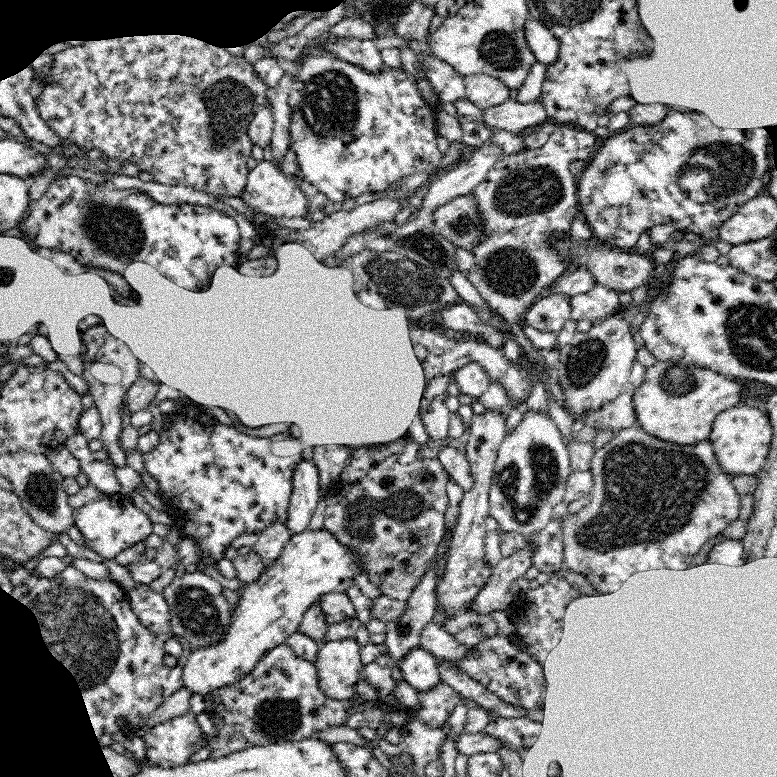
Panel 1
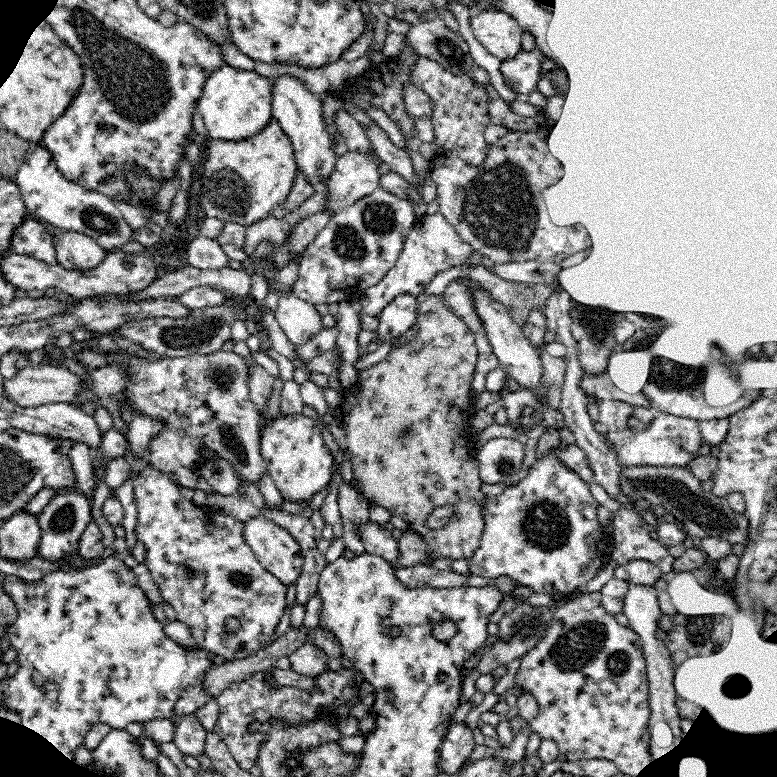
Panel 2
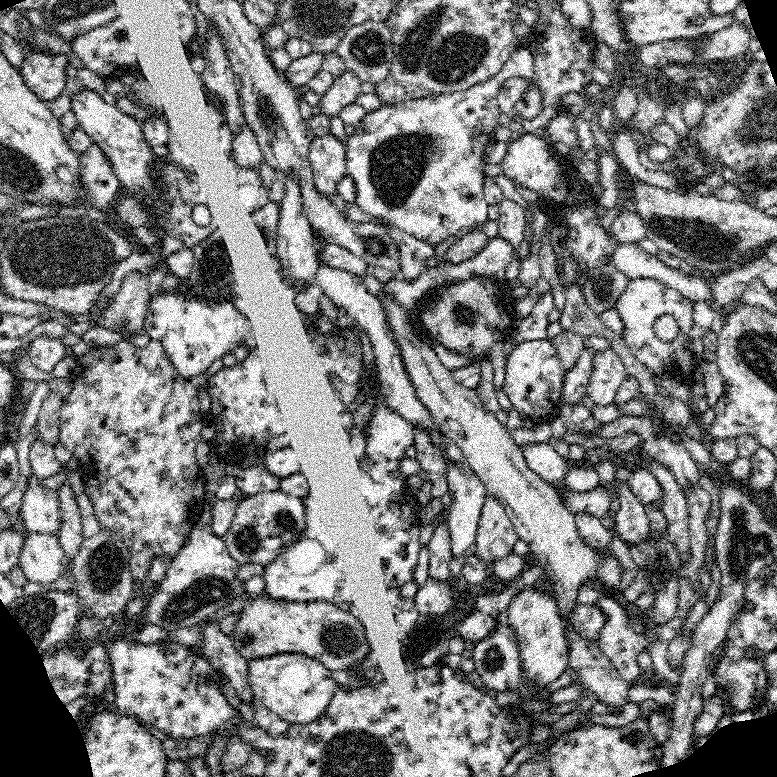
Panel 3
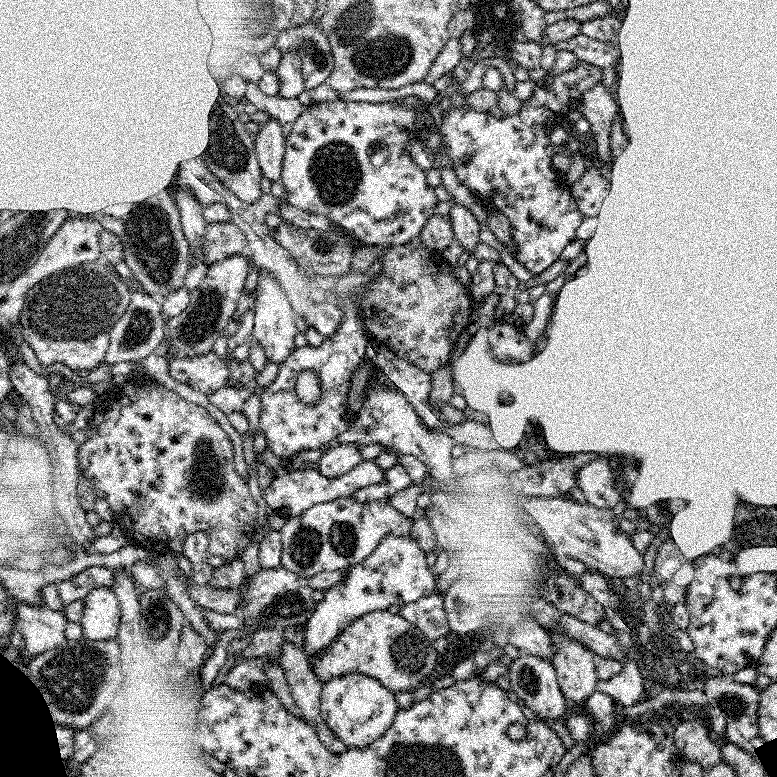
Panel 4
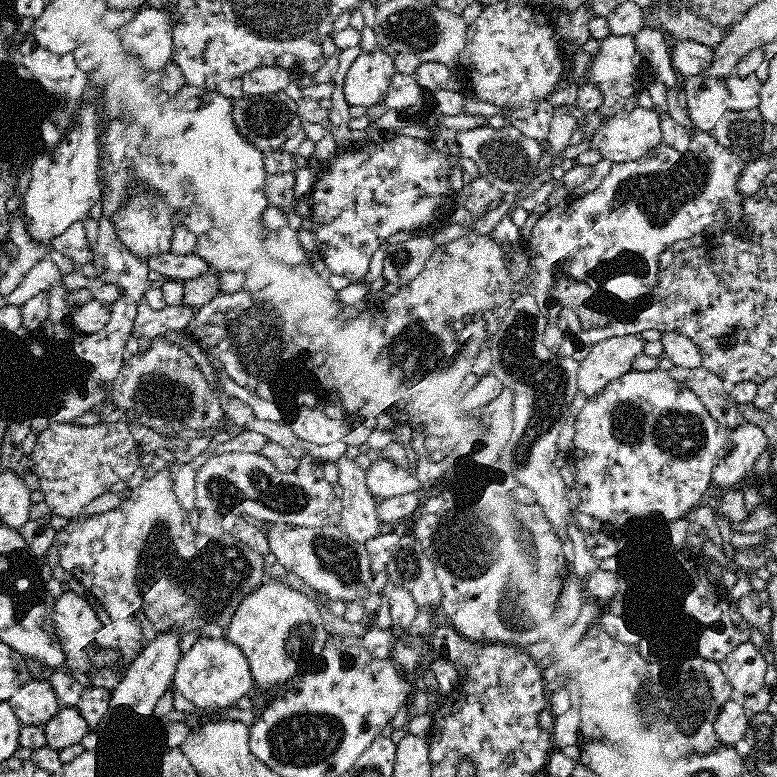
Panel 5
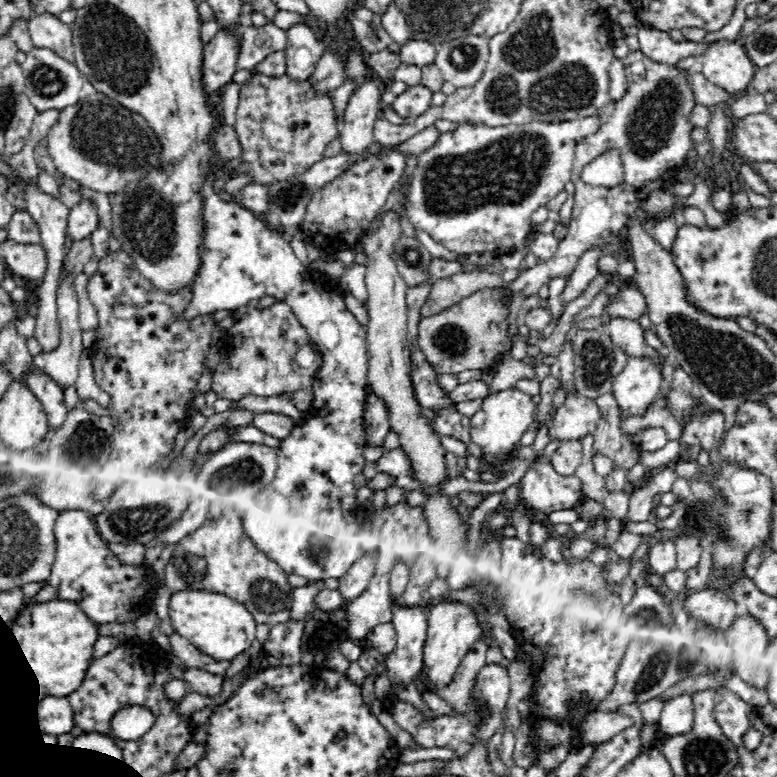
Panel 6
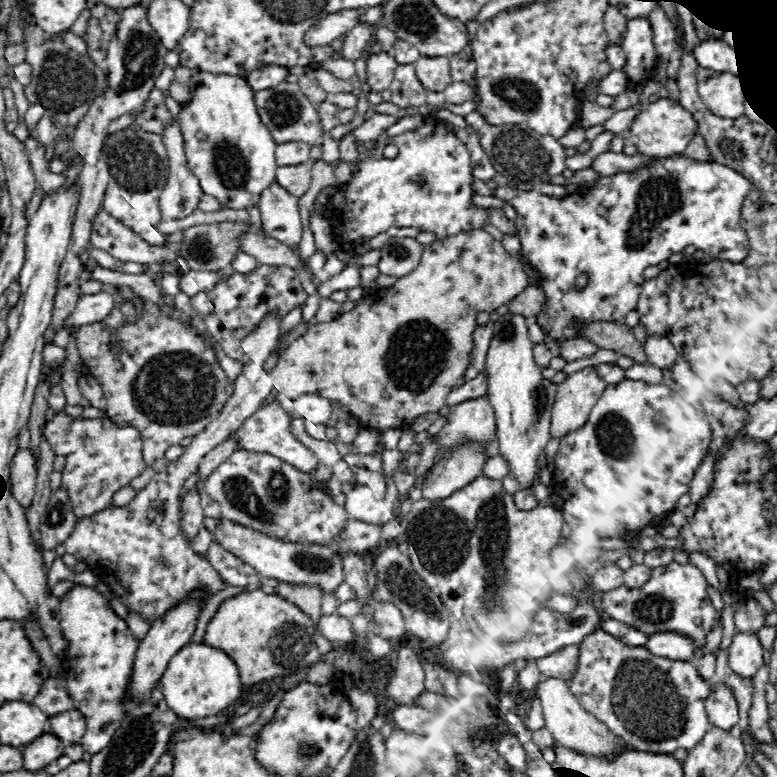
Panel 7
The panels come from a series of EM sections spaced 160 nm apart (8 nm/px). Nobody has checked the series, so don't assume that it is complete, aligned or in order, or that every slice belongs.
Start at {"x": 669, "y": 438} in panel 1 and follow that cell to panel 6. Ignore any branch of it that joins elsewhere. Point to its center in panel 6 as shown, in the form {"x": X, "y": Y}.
{"x": 218, "y": 557}

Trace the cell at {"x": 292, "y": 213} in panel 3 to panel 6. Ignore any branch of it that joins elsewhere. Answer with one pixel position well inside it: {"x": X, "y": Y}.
{"x": 356, "y": 127}

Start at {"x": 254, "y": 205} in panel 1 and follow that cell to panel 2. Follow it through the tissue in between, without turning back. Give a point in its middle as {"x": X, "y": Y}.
{"x": 281, "y": 555}

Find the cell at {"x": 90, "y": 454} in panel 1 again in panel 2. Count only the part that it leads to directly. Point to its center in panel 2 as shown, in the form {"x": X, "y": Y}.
{"x": 629, "y": 541}

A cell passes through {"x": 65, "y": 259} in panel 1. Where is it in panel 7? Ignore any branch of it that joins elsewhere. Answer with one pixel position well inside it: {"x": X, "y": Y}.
{"x": 663, "y": 128}

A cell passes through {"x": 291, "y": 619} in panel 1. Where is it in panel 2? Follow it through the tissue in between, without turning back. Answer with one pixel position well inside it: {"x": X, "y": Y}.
{"x": 681, "y": 375}

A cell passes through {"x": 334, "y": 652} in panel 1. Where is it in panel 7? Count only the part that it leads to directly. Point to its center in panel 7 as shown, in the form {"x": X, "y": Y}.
{"x": 132, "y": 171}

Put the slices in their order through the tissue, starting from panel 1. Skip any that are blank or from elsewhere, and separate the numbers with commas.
1, 5, 7, 2, 4, 3, 6

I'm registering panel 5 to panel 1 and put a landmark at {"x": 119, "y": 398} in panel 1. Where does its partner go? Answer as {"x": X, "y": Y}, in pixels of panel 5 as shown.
{"x": 475, "y": 143}

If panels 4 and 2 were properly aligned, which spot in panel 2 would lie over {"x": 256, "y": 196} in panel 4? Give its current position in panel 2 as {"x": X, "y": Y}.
{"x": 593, "y": 465}

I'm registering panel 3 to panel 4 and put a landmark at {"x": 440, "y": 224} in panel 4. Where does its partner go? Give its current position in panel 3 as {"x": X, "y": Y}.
{"x": 487, "y": 238}

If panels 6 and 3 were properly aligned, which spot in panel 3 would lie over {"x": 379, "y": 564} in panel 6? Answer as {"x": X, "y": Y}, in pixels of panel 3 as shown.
{"x": 450, "y": 553}

